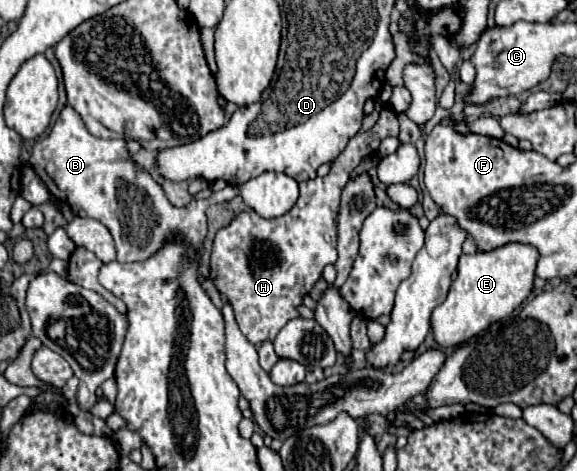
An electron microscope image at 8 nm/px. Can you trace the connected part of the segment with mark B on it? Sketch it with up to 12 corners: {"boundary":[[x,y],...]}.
{"boundary":[[66,105],[30,165],[78,217],[104,223],[118,261],[182,233],[206,237],[204,209],[176,209],[124,139],[100,139]]}

